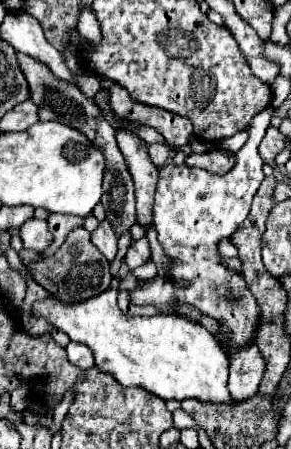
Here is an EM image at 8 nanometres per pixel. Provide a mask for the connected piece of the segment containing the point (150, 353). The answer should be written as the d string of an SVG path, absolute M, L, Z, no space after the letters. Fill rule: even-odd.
M110 287L76 305L64 305L58 297L48 295L32 303L32 317L44 317L50 325L64 331L70 341L88 345L96 365L116 377L124 387L144 387L162 399L182 401L196 397L200 401L232 403L226 387L228 357L212 333L178 315L128 317L118 309L118 293L118 289Z

